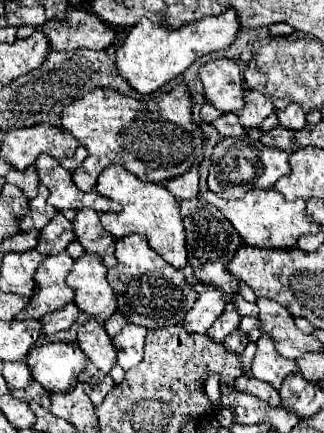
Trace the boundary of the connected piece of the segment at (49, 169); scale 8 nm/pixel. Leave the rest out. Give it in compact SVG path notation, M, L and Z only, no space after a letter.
M39 155L39 159L35 161L37 173L39 173L39 181L41 185L45 185L49 189L49 197L47 203L51 207L55 207L57 211L63 209L93 209L97 213L105 213L105 211L115 211L121 209L119 203L115 201L107 201L107 197L95 193L95 191L79 191L75 187L75 183L71 181L71 173L67 169L63 169L59 165L59 161L55 161L53 157L47 155Z

